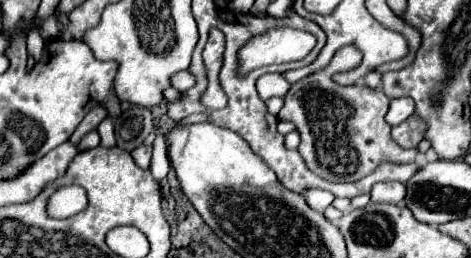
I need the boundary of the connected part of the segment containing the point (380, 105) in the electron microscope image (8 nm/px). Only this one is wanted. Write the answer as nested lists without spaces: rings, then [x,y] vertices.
[[[329,68],[295,82],[279,110],[279,120],[295,124],[301,142],[299,154],[307,168],[327,182],[355,182],[367,176],[375,164],[391,160],[397,164],[415,162],[417,148],[399,148],[391,138],[391,126],[385,122],[389,98],[381,90],[367,86],[339,86],[331,80]]]

